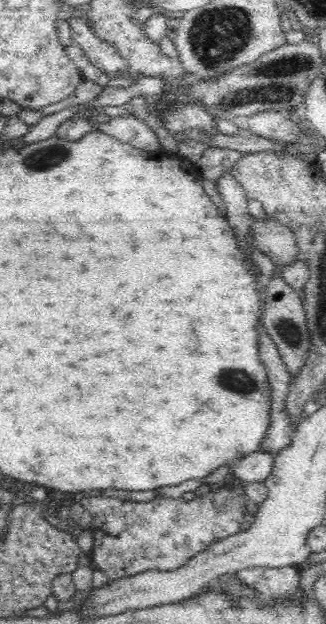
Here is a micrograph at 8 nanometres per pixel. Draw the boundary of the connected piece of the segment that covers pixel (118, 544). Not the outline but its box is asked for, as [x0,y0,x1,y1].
[80,481,248,580]

